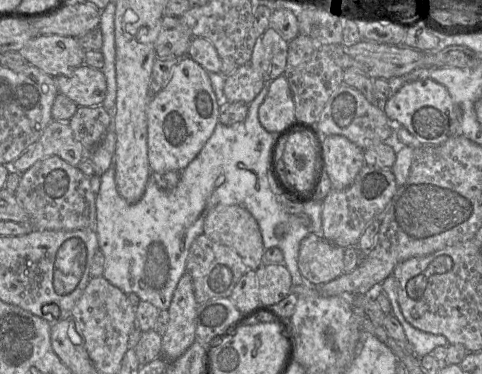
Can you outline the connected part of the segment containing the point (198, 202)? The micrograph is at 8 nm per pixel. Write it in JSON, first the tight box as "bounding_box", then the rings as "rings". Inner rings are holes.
{"bounding_box":[96,82,322,310],"rings":[[[266,82],[257,97],[248,104],[244,121],[230,126],[218,124],[198,155],[181,171],[178,185],[165,192],[149,179],[143,196],[136,203],[128,203],[118,193],[114,167],[100,175],[101,186],[96,194],[96,226],[99,251],[105,258],[103,277],[126,294],[134,293],[141,301],[147,301],[160,310],[168,309],[181,277],[186,272],[186,262],[190,247],[198,236],[203,234],[208,212],[217,205],[239,205],[247,209],[256,219],[265,249],[279,248],[284,257],[284,265],[289,270],[294,286],[308,283],[298,268],[298,255],[301,241],[309,234],[321,233],[322,201],[314,200],[304,204],[304,212],[289,213],[272,190],[272,180],[268,174],[268,152],[276,133],[266,131],[259,122],[258,110],[265,100],[269,83]],[[280,223],[288,223],[290,230],[283,237],[275,235],[274,229]]]}

